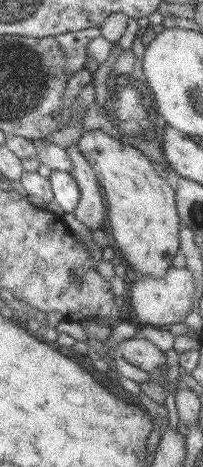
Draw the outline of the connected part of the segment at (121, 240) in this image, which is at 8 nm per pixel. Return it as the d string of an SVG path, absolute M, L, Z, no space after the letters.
M86 130L77 141L78 150L96 173L107 203L106 221L112 229L123 261L141 276L160 279L168 273L180 246L181 220L176 193L158 175L151 160L137 148L101 130Z

